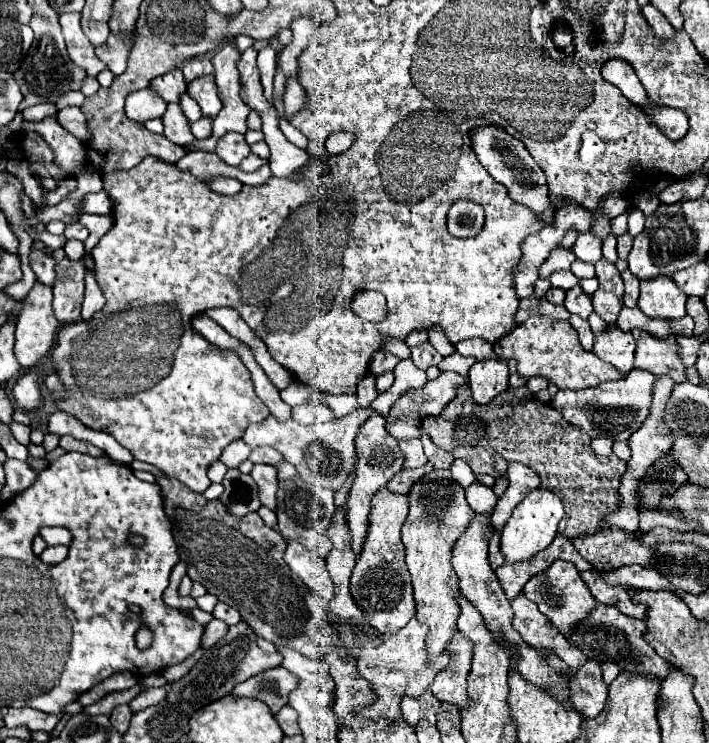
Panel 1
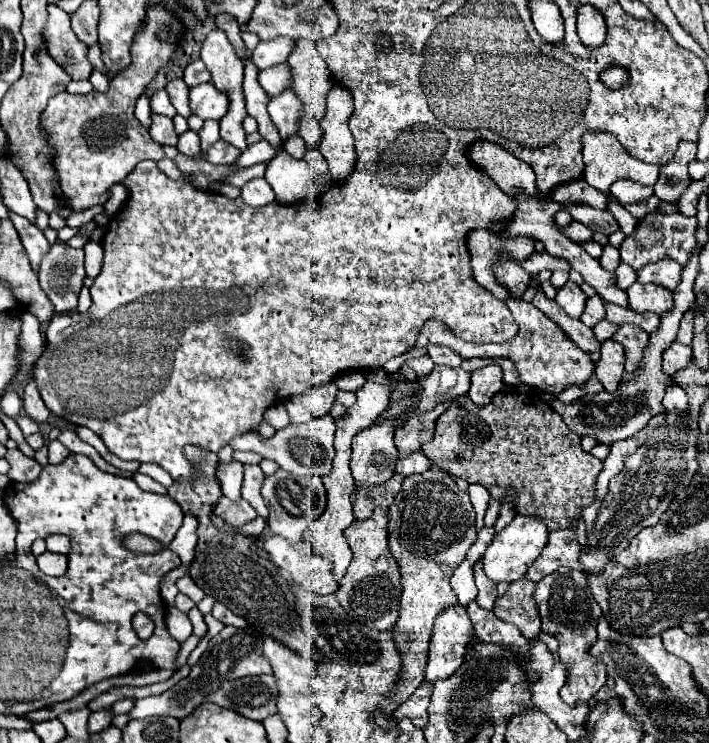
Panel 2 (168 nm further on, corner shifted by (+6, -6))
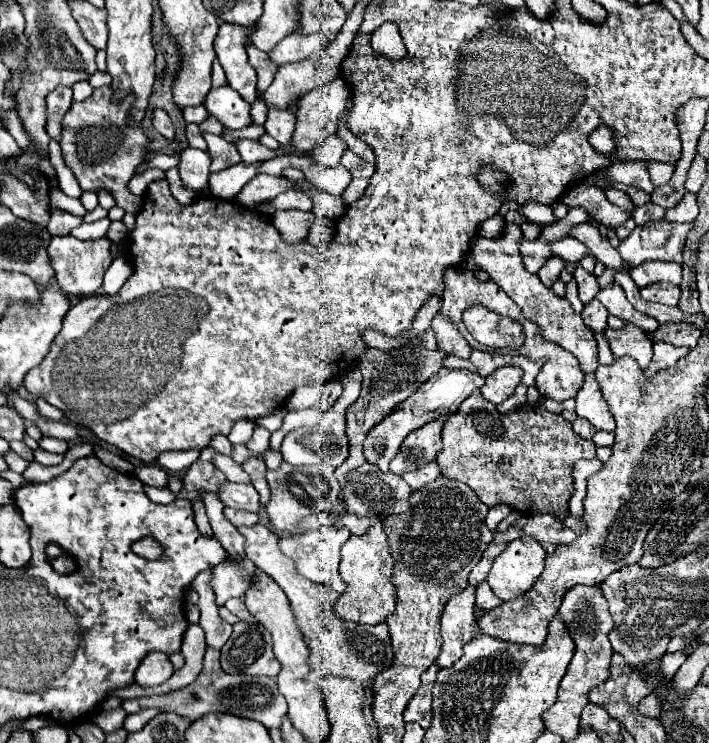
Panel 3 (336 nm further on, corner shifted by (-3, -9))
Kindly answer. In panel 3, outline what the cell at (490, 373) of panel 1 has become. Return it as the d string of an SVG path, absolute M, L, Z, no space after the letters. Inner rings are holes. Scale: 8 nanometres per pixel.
M503 366L493 370L487 378L485 378L485 386L481 388L481 394L485 400L489 400L491 404L501 404L505 402L513 390L517 388L517 384L521 382L523 372L515 366Z

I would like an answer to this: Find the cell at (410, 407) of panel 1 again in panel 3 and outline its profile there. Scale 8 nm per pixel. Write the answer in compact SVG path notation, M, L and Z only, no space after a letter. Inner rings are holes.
M445 416L435 418L433 422L425 424L423 428L411 432L401 448L399 456L391 460L391 472L403 474L417 468L423 468L427 462L435 460L435 454L441 450L441 430L445 424Z

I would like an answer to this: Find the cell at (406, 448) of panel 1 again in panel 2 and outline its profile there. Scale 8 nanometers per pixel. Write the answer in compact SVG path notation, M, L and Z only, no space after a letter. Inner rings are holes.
M412 453L410 457L404 457L398 461L398 467L396 471L404 477L412 475L412 473L424 473L430 469L430 461L422 455L422 453Z

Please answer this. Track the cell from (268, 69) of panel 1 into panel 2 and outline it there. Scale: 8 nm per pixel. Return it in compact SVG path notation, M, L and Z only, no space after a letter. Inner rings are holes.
M282 63L282 65L274 65L274 67L270 67L270 69L260 71L258 81L260 81L260 85L264 87L264 91L266 91L270 97L276 97L276 95L280 95L282 91L286 91L286 89L290 87L292 75L290 75L288 65Z

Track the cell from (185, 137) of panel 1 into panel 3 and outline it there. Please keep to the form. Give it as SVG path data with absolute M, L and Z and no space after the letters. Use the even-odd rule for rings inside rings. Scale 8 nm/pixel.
M155 110L153 112L153 126L159 134L163 134L167 140L173 140L175 138L175 128L173 128L173 122L169 118L169 114L165 110Z

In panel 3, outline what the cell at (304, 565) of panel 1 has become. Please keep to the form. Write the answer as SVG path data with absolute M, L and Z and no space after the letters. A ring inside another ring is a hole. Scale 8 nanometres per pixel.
M321 526L321 528L315 528L315 530L307 530L299 536L291 536L291 538L279 538L279 550L289 556L295 566L297 566L297 572L303 574L305 578L313 580L313 582L319 582L323 586L329 586L333 588L335 592L345 592L347 584L341 580L339 576L339 562L341 562L341 546L347 542L347 538L351 536L351 532L347 528L335 528L335 526Z

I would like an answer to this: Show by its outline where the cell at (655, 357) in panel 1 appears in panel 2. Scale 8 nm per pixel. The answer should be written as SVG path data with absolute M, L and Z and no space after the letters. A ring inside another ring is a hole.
M620 325L612 335L612 341L618 341L626 353L626 371L634 371L644 355L644 347L648 343L648 333L644 333L636 325Z

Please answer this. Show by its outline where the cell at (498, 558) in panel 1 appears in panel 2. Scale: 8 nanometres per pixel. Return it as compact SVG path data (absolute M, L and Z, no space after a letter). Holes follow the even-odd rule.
M480 563L474 569L474 577L476 577L476 587L478 587L478 597L476 597L478 605L492 611L494 601L496 601L496 583L492 583L488 577L484 577Z

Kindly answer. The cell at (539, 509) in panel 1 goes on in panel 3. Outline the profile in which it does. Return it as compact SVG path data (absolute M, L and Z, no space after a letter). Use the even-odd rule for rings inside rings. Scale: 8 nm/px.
M531 536L513 540L493 562L487 576L489 586L501 600L513 600L527 592L543 572L547 552Z

